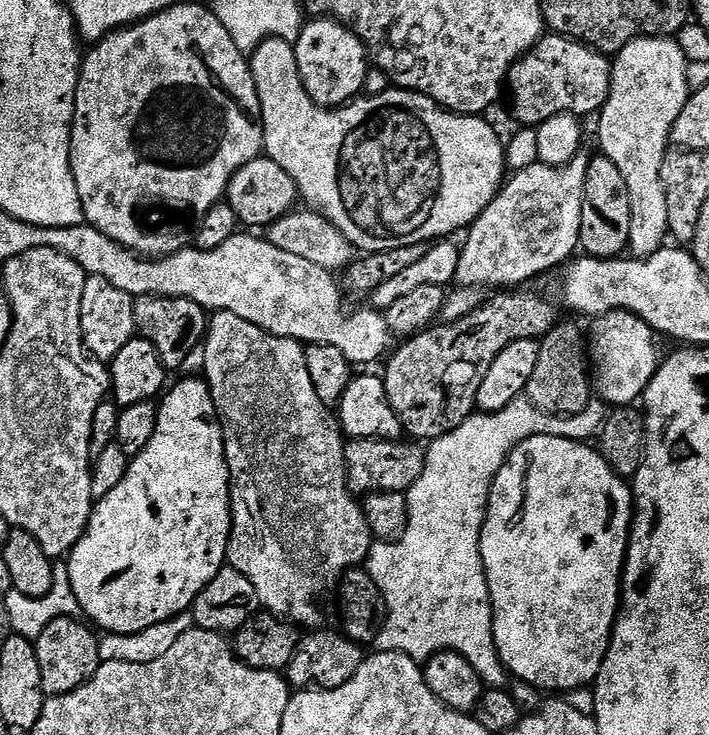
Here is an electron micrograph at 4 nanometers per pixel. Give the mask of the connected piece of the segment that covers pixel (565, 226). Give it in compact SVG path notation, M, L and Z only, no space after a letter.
M581 154L562 166L537 162L528 169L517 171L512 176L513 180L511 177L501 187L500 193L492 199L490 206L486 206L486 210L482 210L480 217L467 229L468 241L460 248L455 283L462 288L477 290L512 290L517 286L524 286L527 280L532 280L551 268L559 269L565 262L571 261L574 256L572 251L580 248L582 190L586 182L588 161L589 157Z

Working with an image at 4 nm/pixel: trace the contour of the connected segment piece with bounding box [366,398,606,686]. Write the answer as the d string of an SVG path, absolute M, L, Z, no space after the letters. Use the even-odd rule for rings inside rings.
M527 398L510 402L506 410L497 412L477 411L467 416L454 430L431 441L424 453L424 469L418 482L408 489L408 522L395 542L376 542L368 550L366 571L378 586L384 599L386 615L382 627L374 637L377 652L401 652L417 662L426 662L440 652L457 652L480 679L488 686L505 682L504 663L496 655L496 642L492 639L492 599L484 573L480 535L484 515L488 512L488 499L498 470L508 461L508 456L522 442L535 436L561 436L567 440L588 442L599 437L606 419L603 403L589 402L586 410L573 416L553 416Z

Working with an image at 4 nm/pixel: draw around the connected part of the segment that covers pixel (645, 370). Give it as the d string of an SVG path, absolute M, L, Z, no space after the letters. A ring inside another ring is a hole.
M607 312L595 317L591 324L590 364L594 369L595 395L608 406L635 405L650 386L658 367L657 337L652 327L629 312Z

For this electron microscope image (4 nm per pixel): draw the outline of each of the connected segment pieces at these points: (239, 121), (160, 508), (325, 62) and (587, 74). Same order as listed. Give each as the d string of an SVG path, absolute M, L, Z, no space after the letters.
M178 2L172 8L163 8L145 20L118 28L104 39L95 41L89 48L92 49L89 52L87 49L80 65L70 142L70 162L74 182L78 186L78 198L82 198L84 219L99 232L106 234L106 238L141 257L159 258L180 252L193 243L198 218L205 216L214 205L225 199L232 175L246 166L246 162L264 152L264 124L260 121L260 99L249 57L240 52L238 46L234 46L234 38L226 34L226 26L218 22L211 7L204 5L203 8L200 4L184 2Z
M203 378L180 380L171 388L172 385L163 393L159 401L158 426L154 438L150 438L150 442L137 456L131 457L126 474L122 482L118 482L112 495L107 496L105 500L95 501L92 517L88 519L88 527L85 528L80 541L66 556L70 586L74 590L74 598L78 598L81 613L85 617L88 615L87 619L97 629L104 628L102 630L105 633L132 635L154 626L155 623L166 622L182 612L189 611L196 600L196 595L219 574L228 559L228 539L232 533L232 482L228 475L228 462L224 459L224 429L220 426L220 417L216 414L207 380Z
M312 18L300 29L300 36L294 42L296 49L296 61L298 62L298 74L304 83L306 94L315 104L322 108L338 108L359 97L364 90L366 74L370 67L370 57L364 43L345 26L331 18Z
M546 34L508 71L506 92L512 95L512 114L523 127L539 125L559 113L571 112L586 118L605 104L611 88L612 62L609 57L566 36Z

